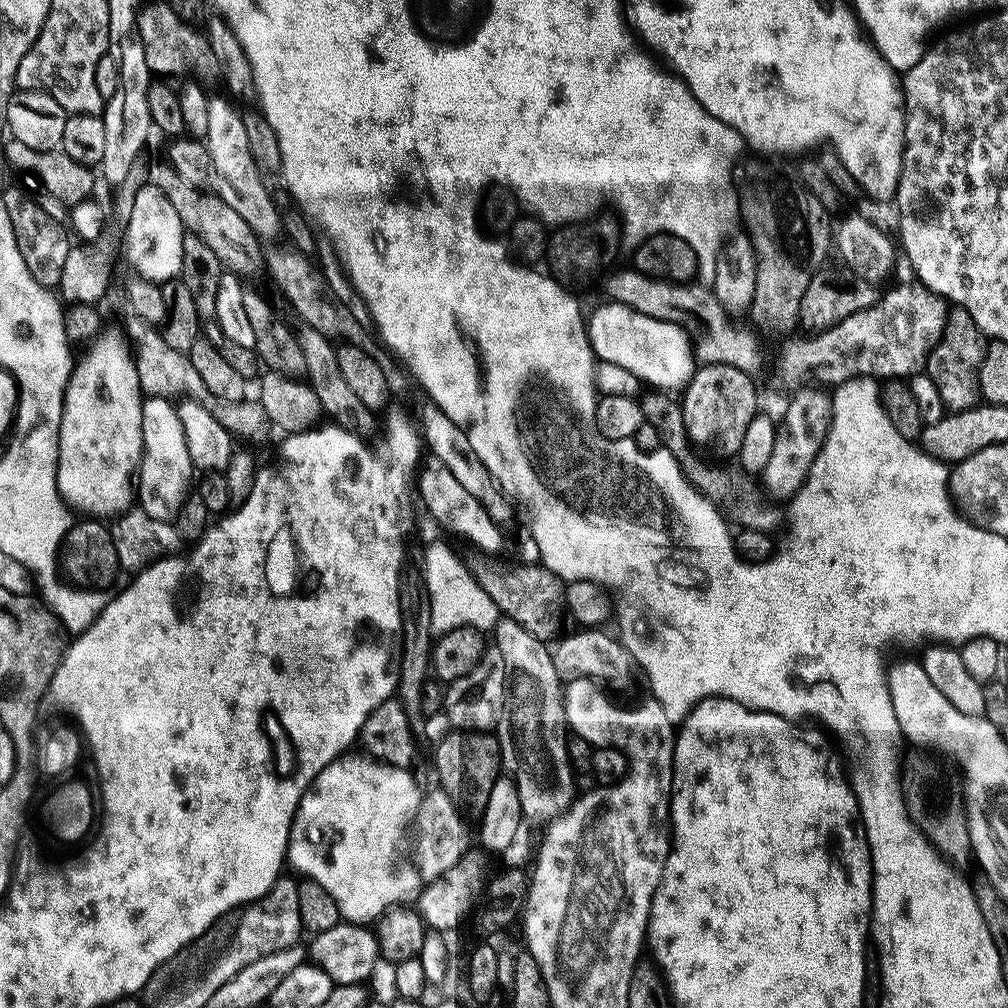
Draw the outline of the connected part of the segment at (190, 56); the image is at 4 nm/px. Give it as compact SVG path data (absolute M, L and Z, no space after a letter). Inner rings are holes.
M166 2L148 5L139 15L138 33L144 46L146 64L153 75L160 78L180 76L192 71L193 79L200 82L214 80L221 75L221 64L212 52L207 37L193 25L186 24L178 18Z

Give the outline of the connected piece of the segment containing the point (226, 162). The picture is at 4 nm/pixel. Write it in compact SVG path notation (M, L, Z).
M209 99L210 126L206 143L210 150L212 166L218 180L232 191L227 201L242 216L243 221L248 222L251 230L260 238L266 236L280 236L282 232L282 216L276 213L274 196L266 192L255 165L254 155L250 150L250 141L246 134L246 126L243 125L243 115L236 113L224 100Z

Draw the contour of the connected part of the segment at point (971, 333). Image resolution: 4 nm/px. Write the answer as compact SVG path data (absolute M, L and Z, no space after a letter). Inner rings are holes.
M953 307L948 316L948 325L944 328L944 336L936 344L936 349L928 355L926 369L926 375L934 382L934 386L938 386L938 394L948 412L965 412L967 408L975 408L977 404L981 403L980 367L984 361L985 349L986 337L974 322L974 318L970 318L970 314L965 308Z

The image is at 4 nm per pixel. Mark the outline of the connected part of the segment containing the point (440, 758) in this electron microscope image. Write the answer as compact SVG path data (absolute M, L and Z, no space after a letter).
M448 730L448 733L441 738L436 744L436 776L440 779L439 787L451 798L453 803L459 806L461 809L466 810L469 808L470 811L475 812L475 814L480 814L484 811L487 806L487 799L490 798L491 788L494 786L495 782L502 775L502 761L500 759L500 743L496 741L495 735L491 731L487 732L465 732L463 730Z

